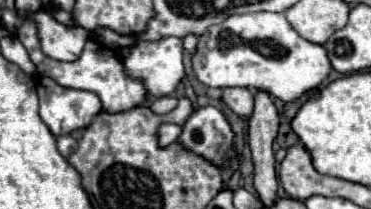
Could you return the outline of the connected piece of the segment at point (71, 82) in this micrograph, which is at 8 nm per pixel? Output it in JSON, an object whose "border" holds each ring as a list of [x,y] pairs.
{"border":[[[24,20],[24,24],[18,28],[18,40],[24,44],[24,48],[30,54],[30,60],[38,66],[38,74],[40,76],[50,76],[54,78],[60,86],[64,88],[74,88],[74,90],[88,90],[98,94],[100,102],[102,102],[102,112],[124,112],[130,110],[134,106],[138,106],[146,94],[144,90],[140,90],[140,86],[136,86],[136,82],[128,82],[128,78],[124,78],[124,70],[120,70],[120,60],[116,58],[116,52],[108,46],[102,46],[100,42],[96,42],[94,38],[90,38],[82,50],[82,54],[78,56],[78,60],[74,62],[60,62],[60,60],[52,60],[48,58],[42,48],[40,48],[40,40],[38,40],[38,26],[34,20]]]}

